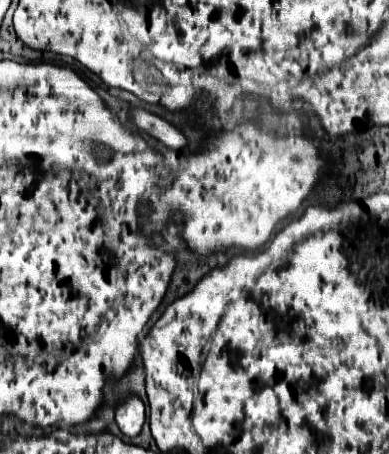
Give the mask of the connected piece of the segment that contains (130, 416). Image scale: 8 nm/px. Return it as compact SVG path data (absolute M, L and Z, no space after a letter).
M135 395L125 399L125 403L121 403L117 407L115 421L125 437L137 437L145 423L145 407L143 407L141 399Z

